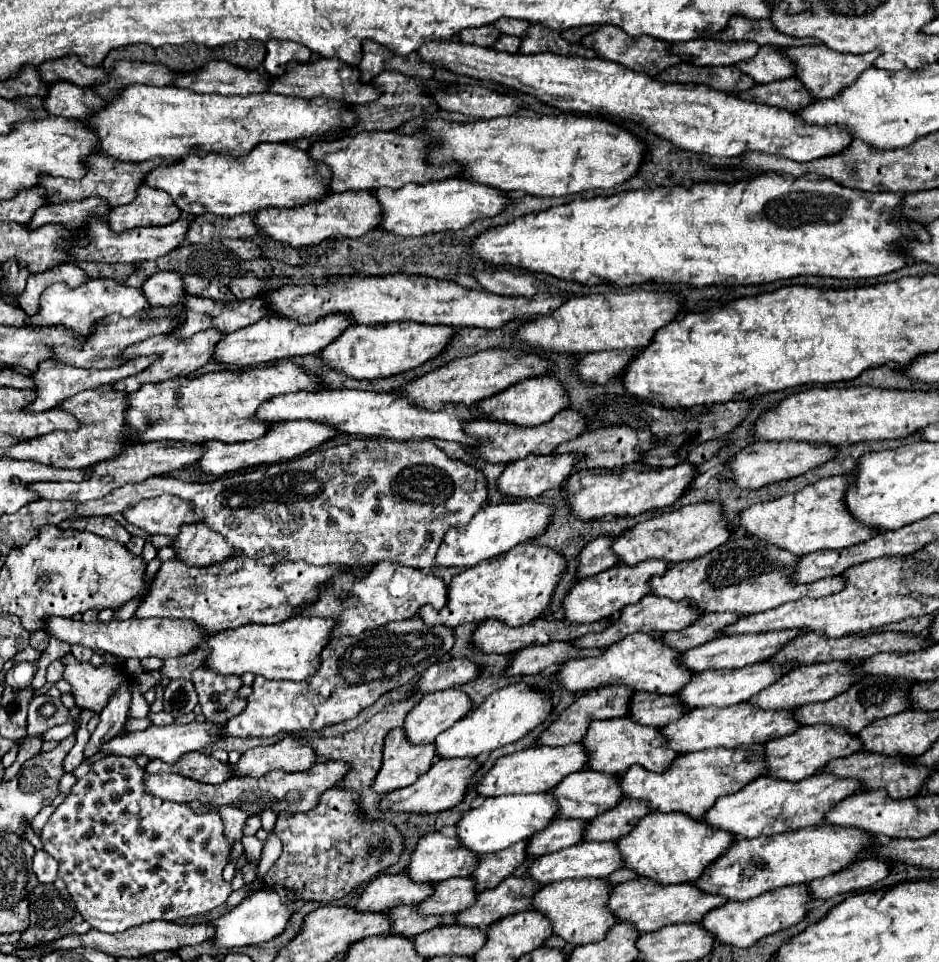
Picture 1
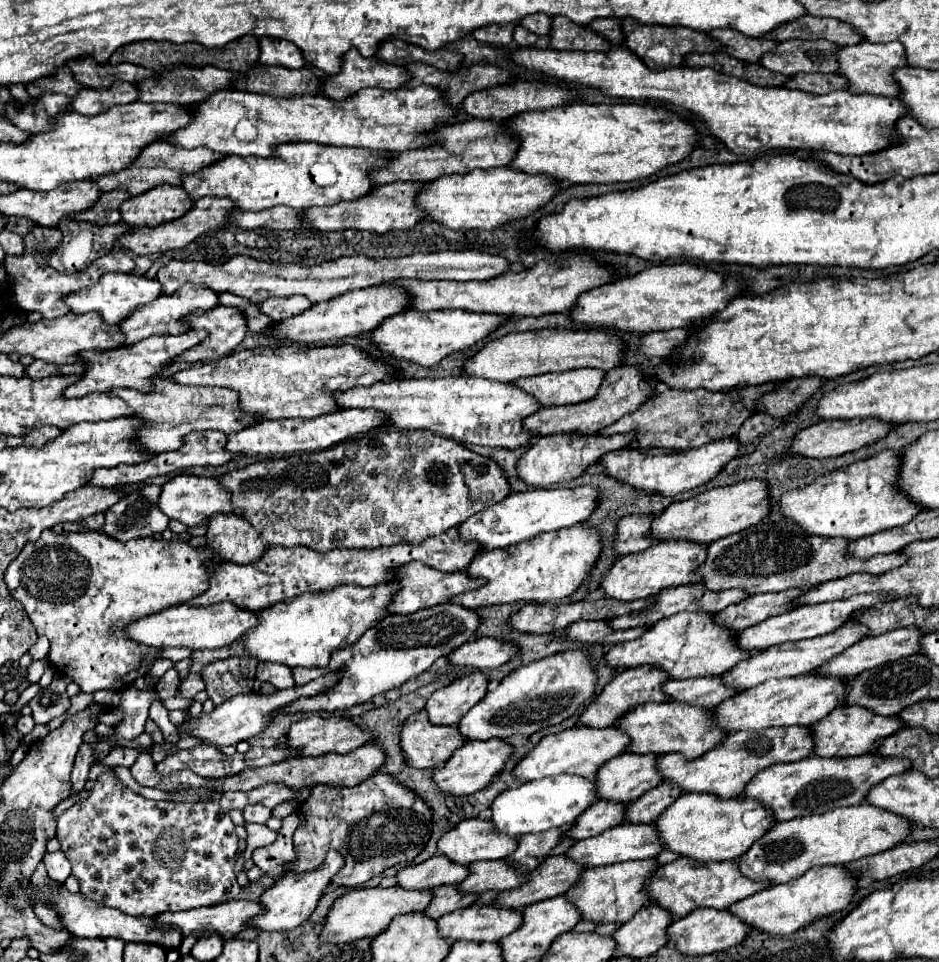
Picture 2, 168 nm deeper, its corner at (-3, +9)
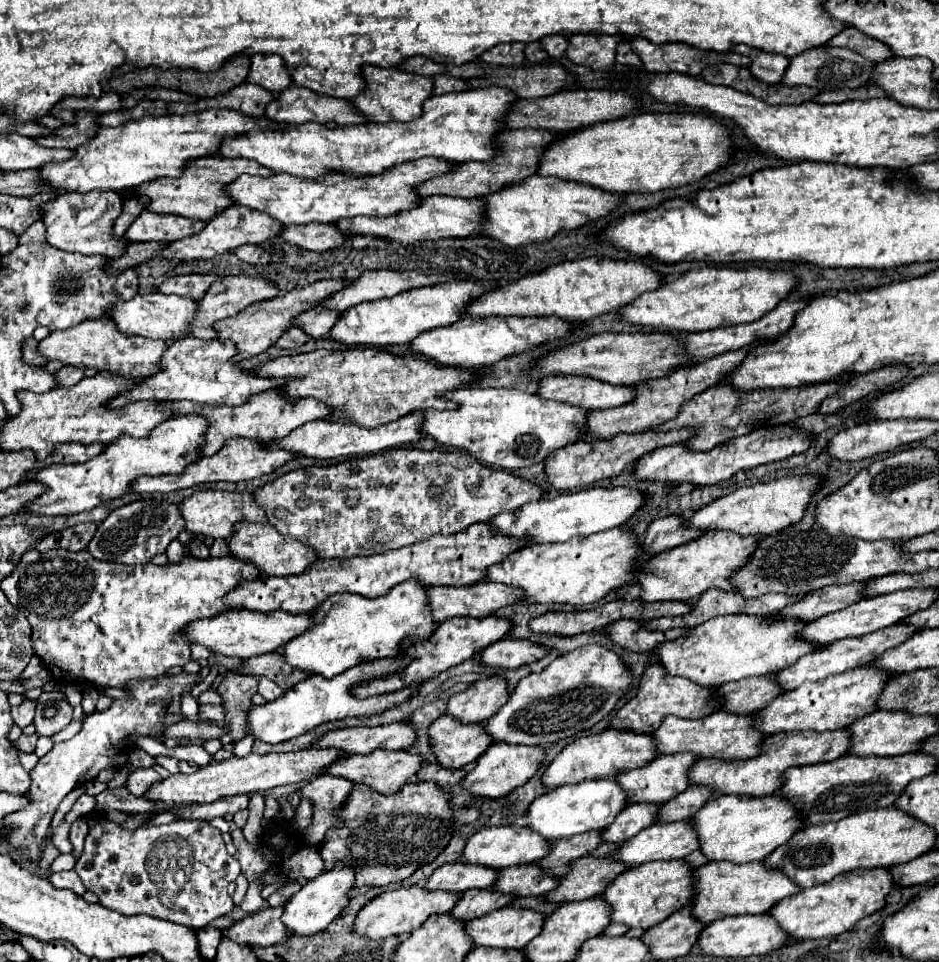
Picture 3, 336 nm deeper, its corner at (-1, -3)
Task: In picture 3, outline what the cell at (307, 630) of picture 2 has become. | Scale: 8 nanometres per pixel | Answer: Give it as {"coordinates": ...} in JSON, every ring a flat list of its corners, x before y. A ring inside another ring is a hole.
{"coordinates":[[405,581,375,599,351,593,335,593,311,613,311,623,313,625,305,633,287,641,279,649,279,655,291,667,311,675,323,675,327,679,361,661,393,657,405,637,427,637,435,629,435,623,431,623,425,587,421,587,417,581]]}

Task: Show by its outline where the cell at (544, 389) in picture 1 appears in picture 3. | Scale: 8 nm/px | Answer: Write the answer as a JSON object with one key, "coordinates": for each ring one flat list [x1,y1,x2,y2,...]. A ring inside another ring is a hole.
{"coordinates":[[559,375,545,377,539,381,537,395,541,399,563,401,569,405,577,405,581,409,611,409,625,405,631,401,633,387,617,387,591,377,575,377,575,375]]}

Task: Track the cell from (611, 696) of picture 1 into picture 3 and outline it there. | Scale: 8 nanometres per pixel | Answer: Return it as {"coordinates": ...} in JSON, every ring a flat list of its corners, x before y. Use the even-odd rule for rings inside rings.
{"coordinates":[[649,665,641,675,637,695,631,697,611,719,609,727,617,731,633,731,633,733,651,733,651,729,659,727,659,721,667,715,675,715,681,719,695,719,709,715,717,705,717,697,713,689,699,689,693,681,683,677,667,677,663,669,657,665]]}

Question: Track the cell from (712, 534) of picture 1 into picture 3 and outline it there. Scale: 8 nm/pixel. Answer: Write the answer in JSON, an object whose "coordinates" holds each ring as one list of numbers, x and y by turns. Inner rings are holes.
{"coordinates":[[785,477,769,483,757,483,753,487,743,487,743,489,733,491,701,507,699,511,693,513,689,521,685,521,685,525,697,527,701,531,731,531,741,537,771,535,775,531,781,531,801,521,803,511,811,499,811,493,815,493,815,481,811,481,811,477]]}

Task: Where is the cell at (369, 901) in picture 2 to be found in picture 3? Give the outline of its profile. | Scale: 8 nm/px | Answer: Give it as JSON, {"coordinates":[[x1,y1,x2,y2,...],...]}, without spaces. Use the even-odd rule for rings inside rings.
{"coordinates":[[401,887,395,891,385,891,371,899,355,917,353,923,353,935,357,937,367,937,367,939,385,939,385,937,403,937,409,935,411,931,419,929,423,921,429,915,437,913,447,913,453,909,457,903,459,895,457,893,447,893,447,891,423,891,419,887]]}

